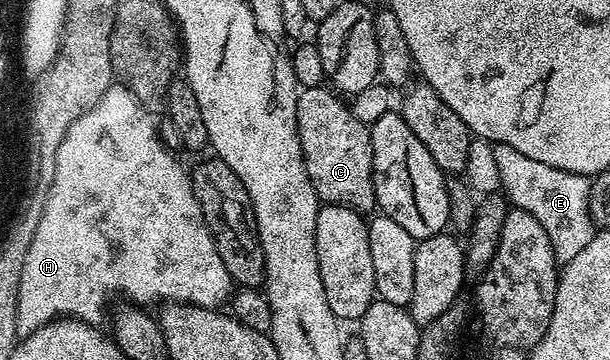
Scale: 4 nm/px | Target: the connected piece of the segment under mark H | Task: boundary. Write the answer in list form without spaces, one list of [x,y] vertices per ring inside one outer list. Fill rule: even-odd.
[[[119,84],[109,86],[108,90],[78,120],[70,124],[66,136],[62,136],[62,144],[58,144],[58,152],[52,158],[53,176],[49,184],[47,196],[42,201],[40,219],[36,225],[36,231],[32,234],[30,248],[26,252],[26,264],[22,264],[20,273],[20,287],[18,288],[18,304],[16,305],[16,332],[17,335],[32,334],[38,328],[42,328],[48,322],[56,319],[76,318],[80,322],[100,324],[105,321],[104,301],[108,294],[125,294],[127,301],[132,304],[148,304],[144,302],[156,302],[167,304],[169,302],[183,302],[190,306],[207,306],[220,308],[229,301],[234,290],[234,283],[230,272],[226,272],[226,264],[222,264],[222,256],[218,256],[218,248],[212,239],[212,233],[204,222],[202,208],[198,208],[198,200],[192,191],[192,179],[176,163],[176,158],[164,147],[160,134],[156,131],[156,122],[151,118],[149,107],[142,105],[130,90]]]

